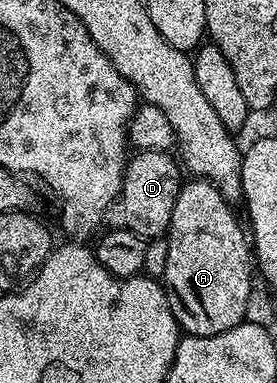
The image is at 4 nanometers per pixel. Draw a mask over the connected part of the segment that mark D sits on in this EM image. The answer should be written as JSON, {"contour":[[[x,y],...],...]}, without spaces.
{"contour":[[[143,150],[134,155],[126,163],[121,185],[119,207],[125,217],[123,226],[146,240],[160,238],[169,233],[171,212],[175,212],[175,200],[183,185],[183,170],[178,159],[163,150]]]}

